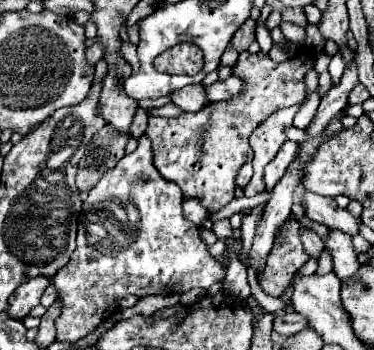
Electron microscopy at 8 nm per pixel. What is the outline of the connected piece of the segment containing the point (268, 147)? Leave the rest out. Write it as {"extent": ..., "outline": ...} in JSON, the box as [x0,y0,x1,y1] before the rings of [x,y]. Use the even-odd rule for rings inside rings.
{"extent":[245,106,299,196],"outline":[[[299,106],[281,108],[271,114],[253,134],[251,134],[251,148],[253,148],[253,178],[245,188],[245,196],[261,194],[265,190],[263,182],[263,168],[275,158],[283,142],[287,140],[285,130],[293,126],[293,116],[297,114]]]}

